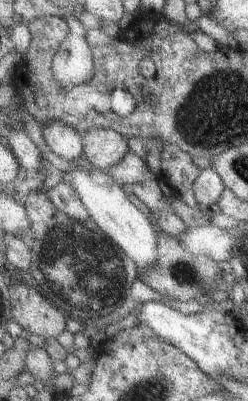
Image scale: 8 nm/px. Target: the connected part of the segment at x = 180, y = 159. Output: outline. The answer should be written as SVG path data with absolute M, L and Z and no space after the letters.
M169 144L163 151L163 160L163 178L169 182L177 198L193 208L202 209L194 189L195 181L202 173L195 164L195 156L180 146Z

